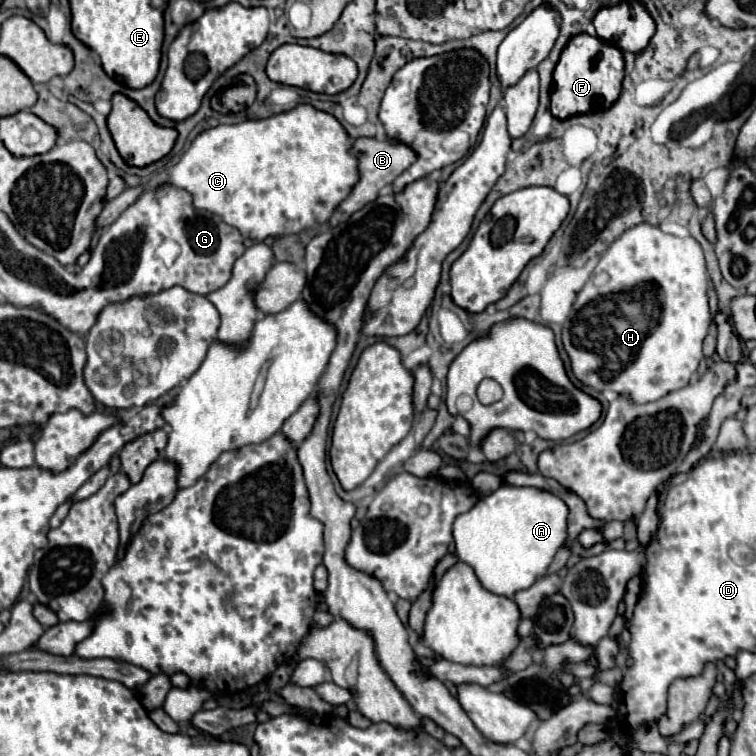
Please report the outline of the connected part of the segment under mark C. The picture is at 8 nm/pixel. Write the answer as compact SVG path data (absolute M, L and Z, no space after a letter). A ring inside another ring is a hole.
M297 104L293 110L287 110L287 112L263 118L263 120L245 120L245 122L239 122L239 124L219 124L215 128L203 130L191 142L191 146L183 152L179 162L167 172L167 178L161 184L169 184L169 186L175 186L175 188L187 190L193 196L195 208L207 210L211 214L221 216L229 226L237 228L243 238L255 240L255 242L263 242L265 238L279 238L279 236L287 236L287 234L299 234L299 232L303 232L307 228L327 224L327 220L331 218L333 210L351 194L351 188L359 182L359 158L351 152L351 144L353 144L351 136L347 134L347 130L341 126L341 122L333 114L317 110L311 104Z

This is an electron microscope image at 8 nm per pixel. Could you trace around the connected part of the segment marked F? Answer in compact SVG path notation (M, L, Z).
M589 34L573 36L561 52L561 58L553 72L551 112L555 118L565 120L573 114L587 114L601 108L611 108L619 98L623 82L623 52L605 40Z

